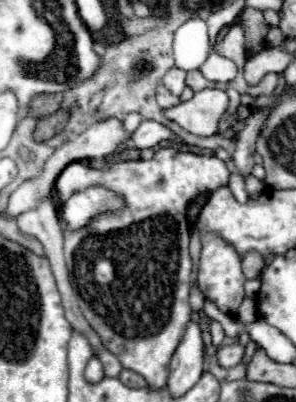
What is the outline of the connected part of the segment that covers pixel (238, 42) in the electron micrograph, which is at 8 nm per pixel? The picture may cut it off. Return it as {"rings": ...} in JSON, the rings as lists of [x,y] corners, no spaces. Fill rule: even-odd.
{"rings":[[[233,24],[231,30],[227,32],[227,36],[215,46],[215,50],[221,56],[231,58],[237,64],[237,68],[239,68],[239,52],[245,52],[245,38],[243,38],[241,24]]]}

